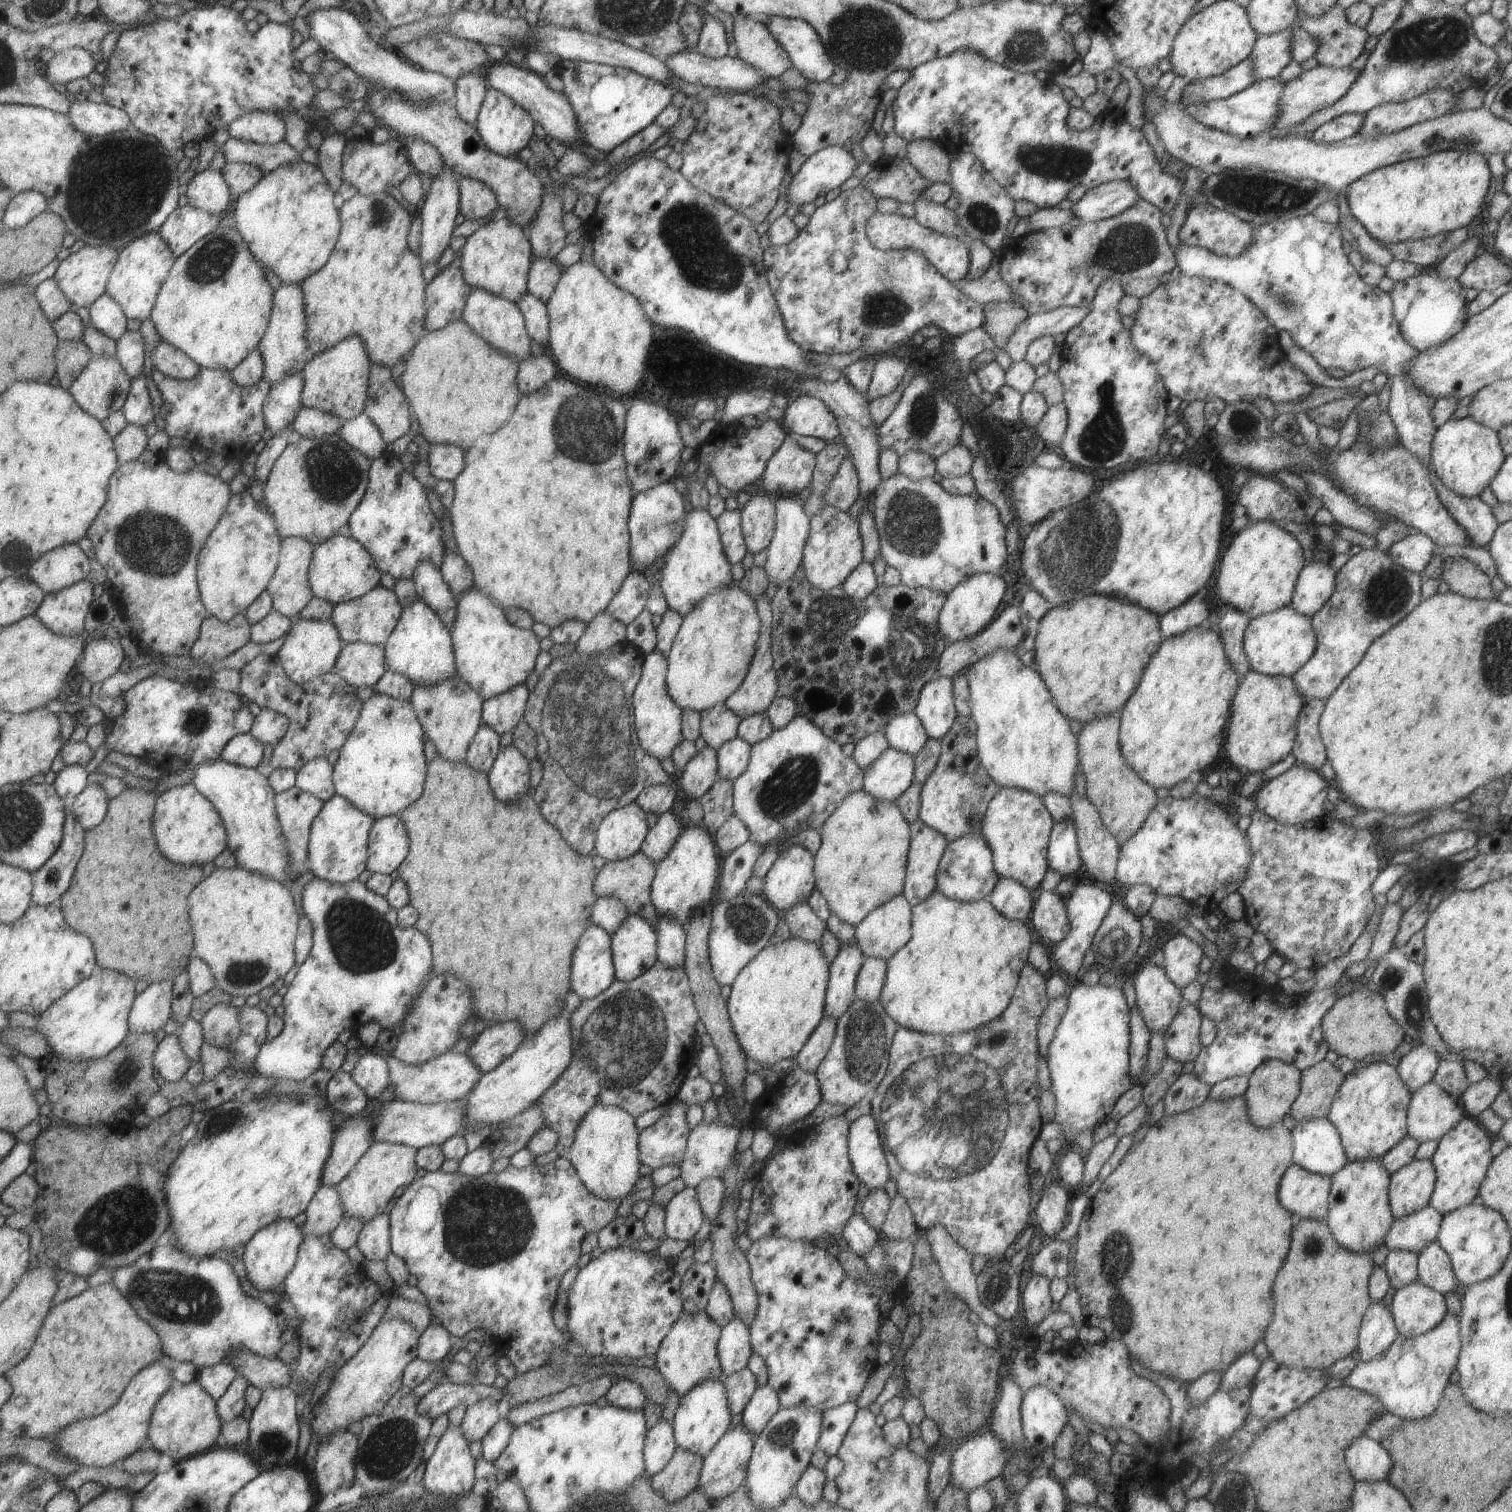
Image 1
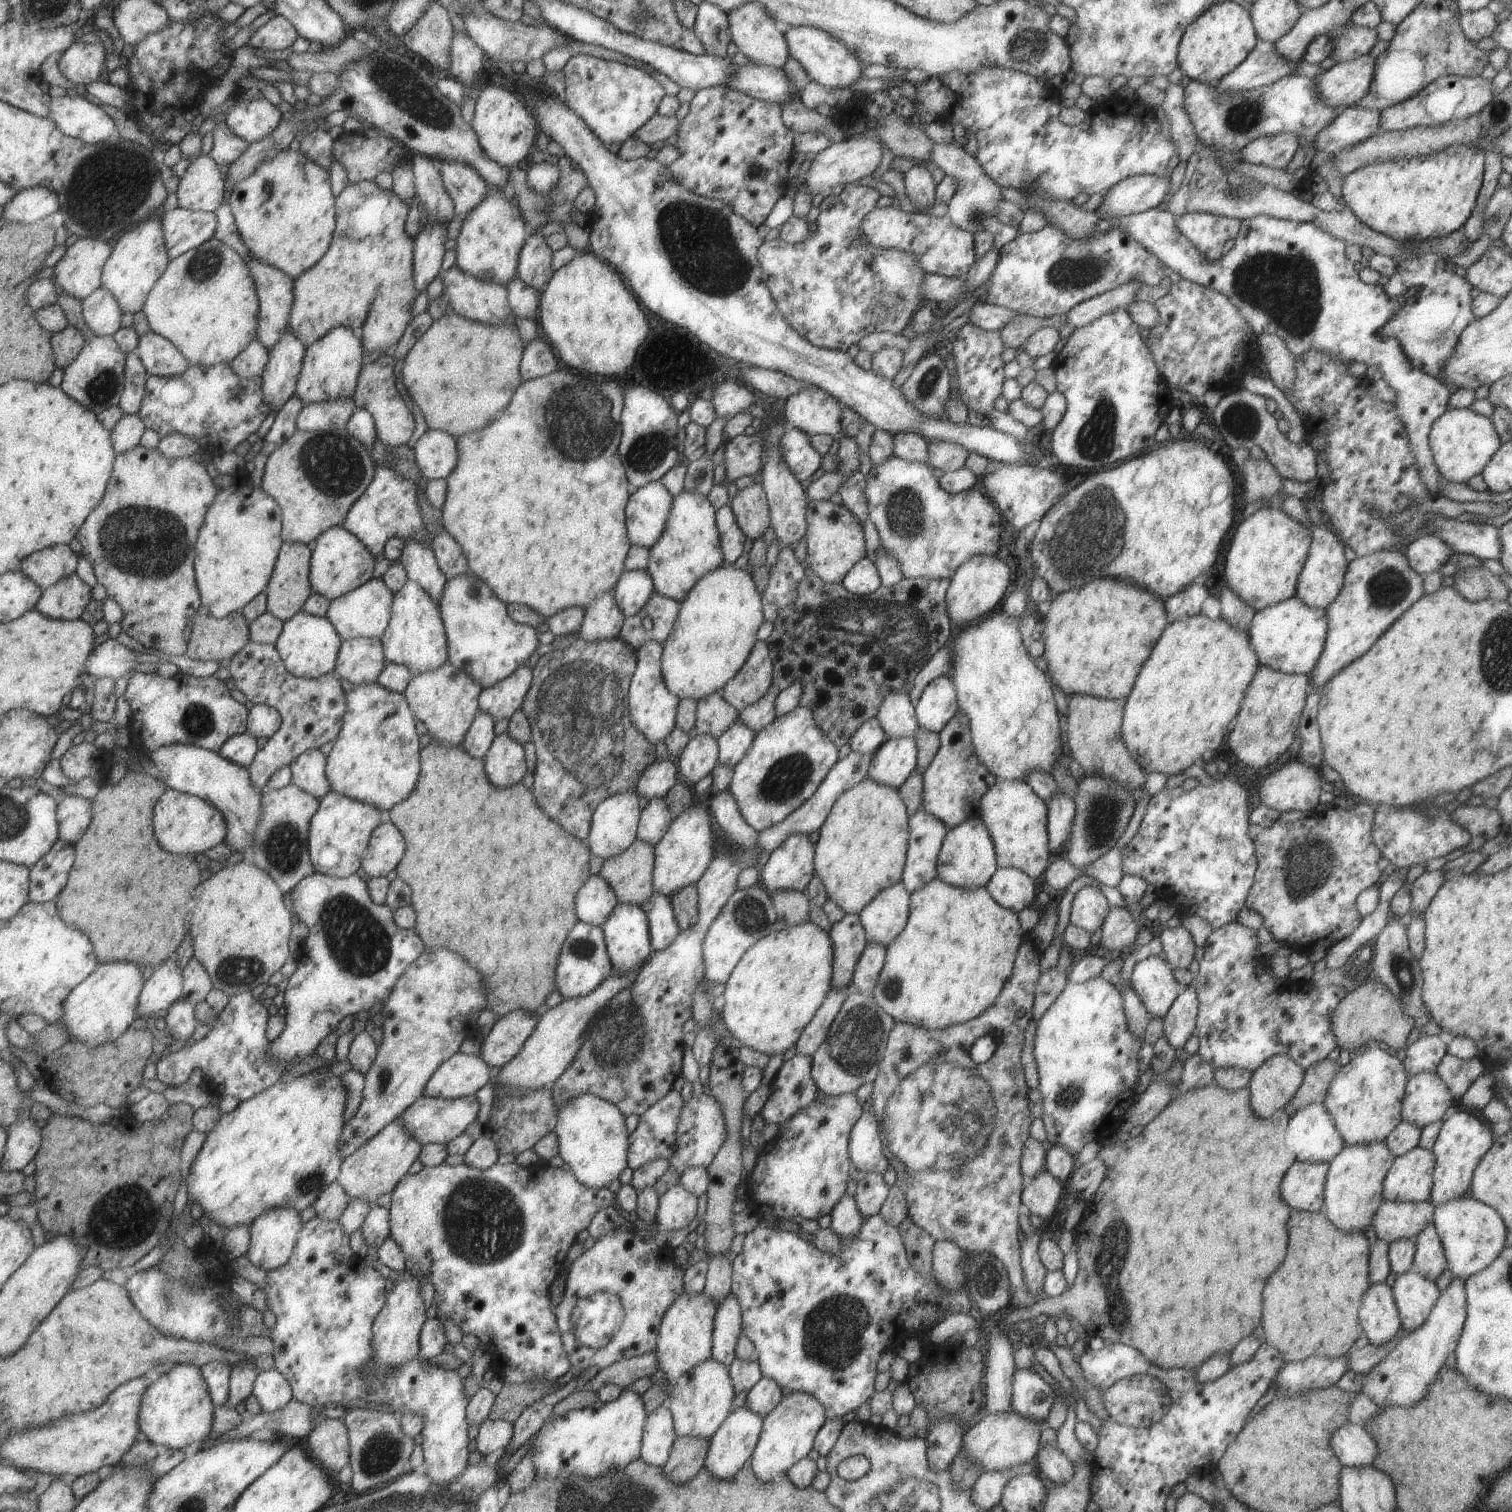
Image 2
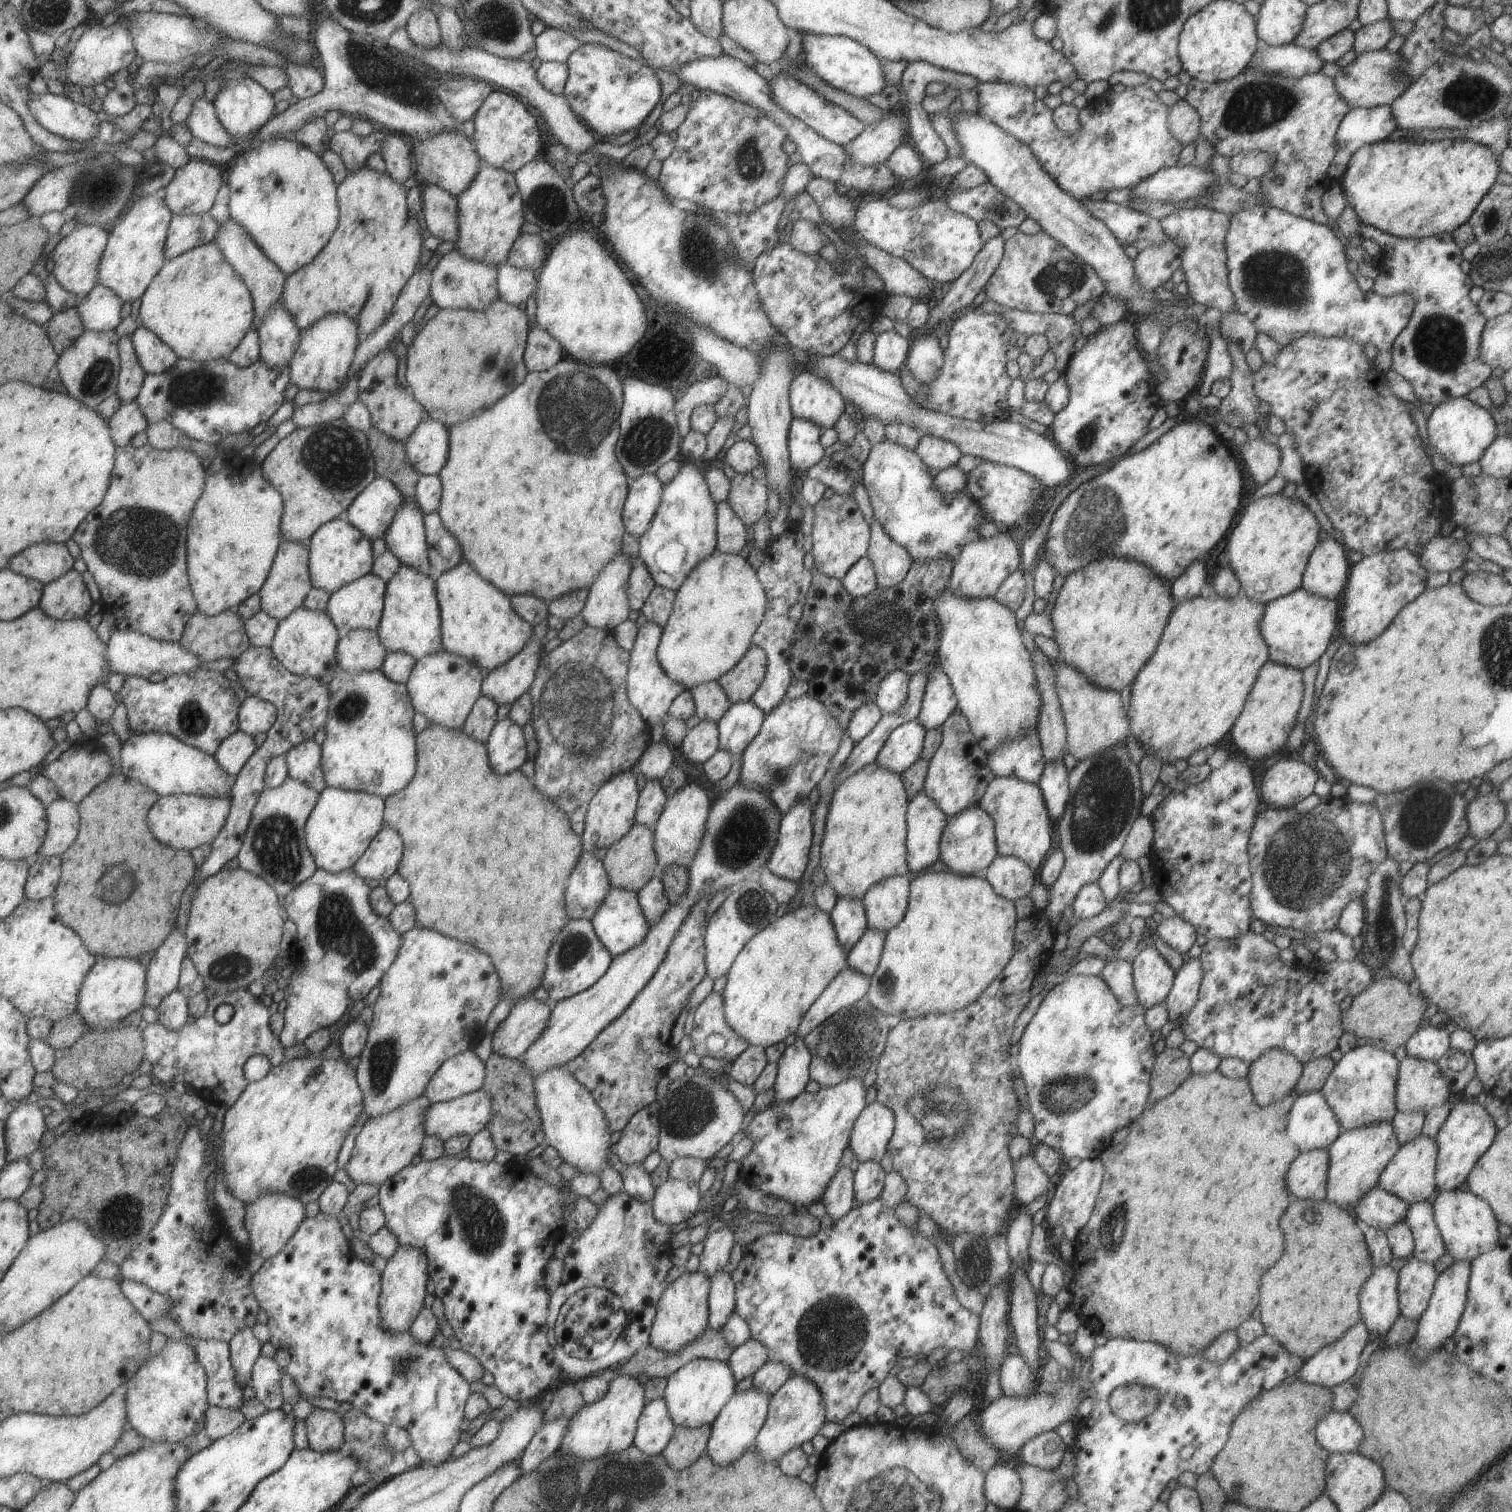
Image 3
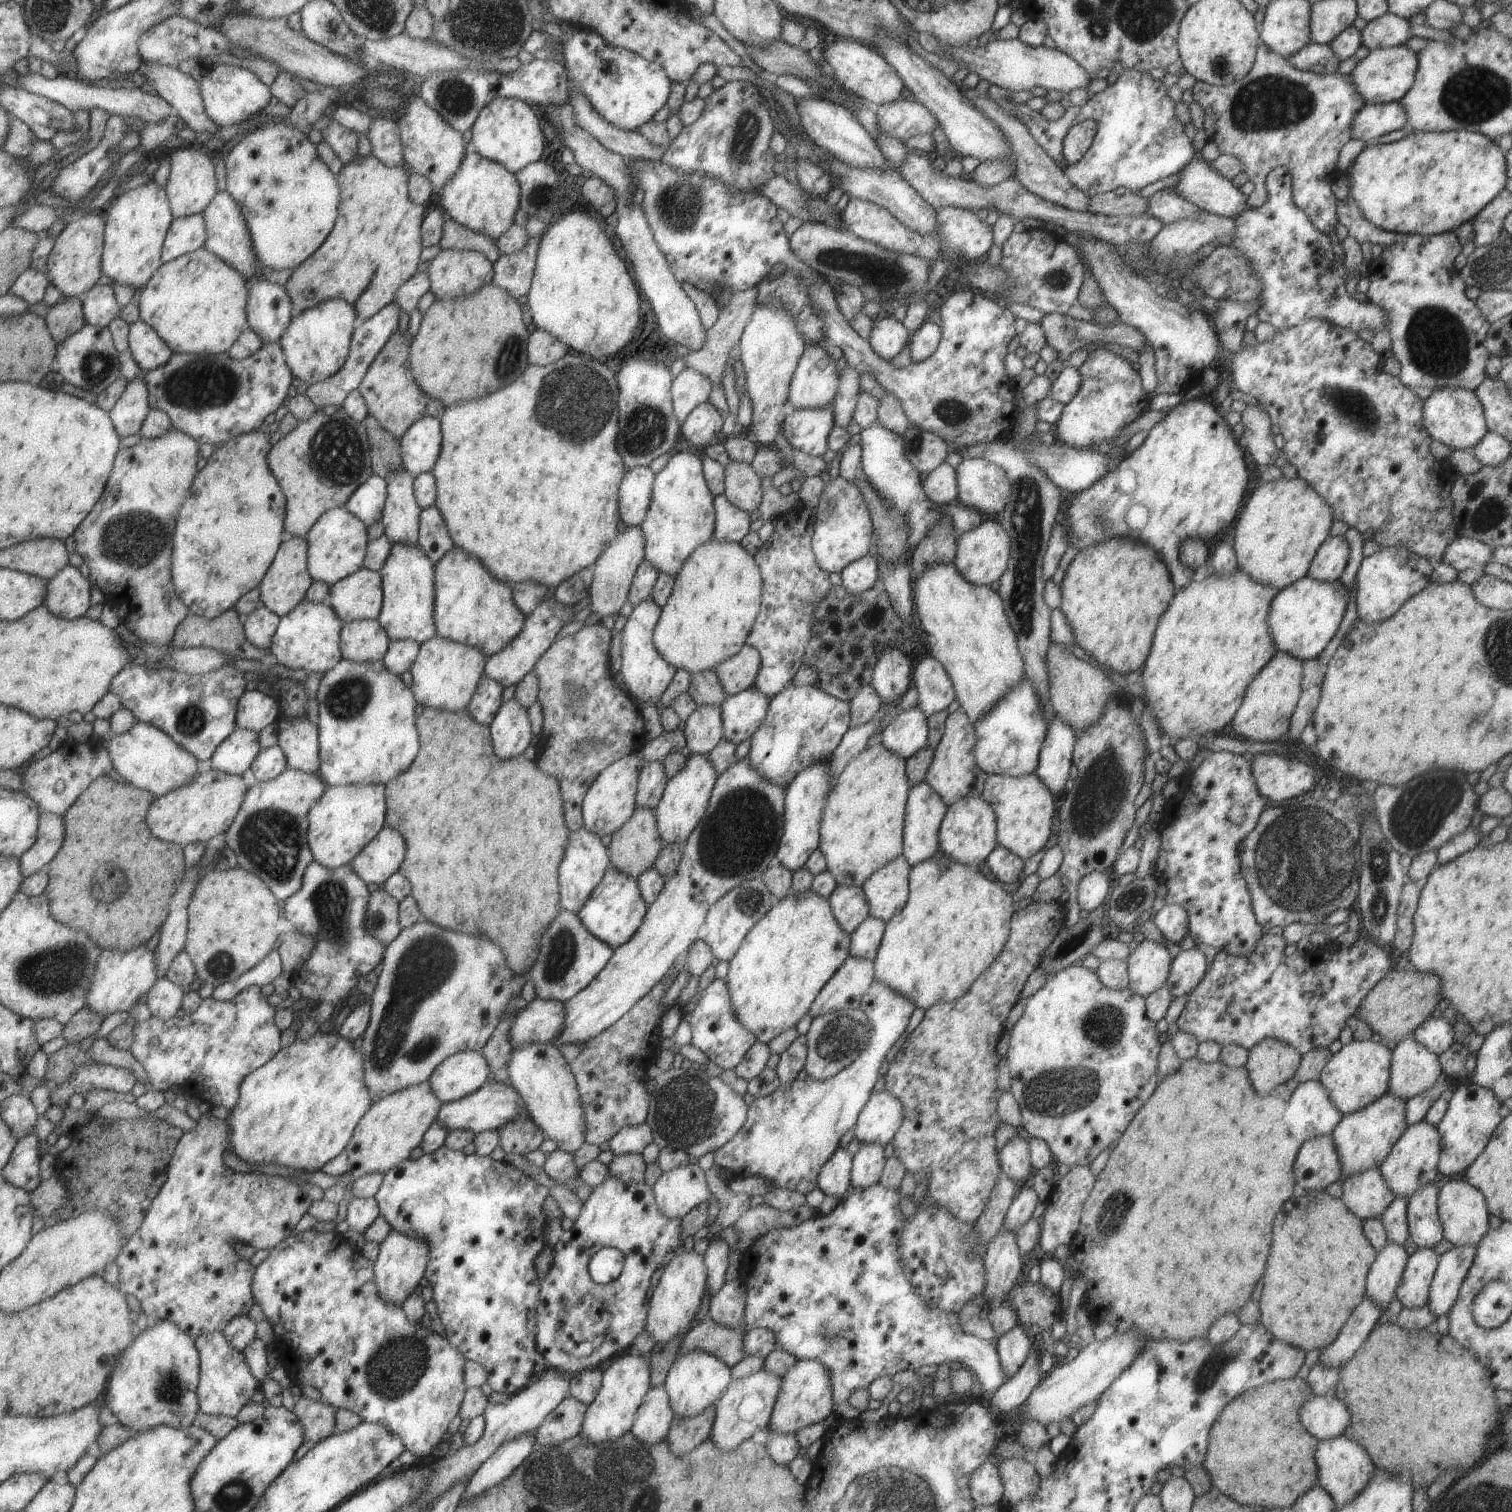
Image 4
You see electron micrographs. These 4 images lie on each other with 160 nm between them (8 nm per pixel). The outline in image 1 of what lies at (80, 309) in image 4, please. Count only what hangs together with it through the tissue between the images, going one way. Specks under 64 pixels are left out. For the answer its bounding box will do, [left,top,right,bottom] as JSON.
[56,341,93,389]

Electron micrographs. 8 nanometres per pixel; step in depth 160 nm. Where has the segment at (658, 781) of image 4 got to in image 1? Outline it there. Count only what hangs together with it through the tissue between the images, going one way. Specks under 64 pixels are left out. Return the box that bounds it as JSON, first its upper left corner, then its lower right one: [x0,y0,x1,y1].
[640,811,681,866]

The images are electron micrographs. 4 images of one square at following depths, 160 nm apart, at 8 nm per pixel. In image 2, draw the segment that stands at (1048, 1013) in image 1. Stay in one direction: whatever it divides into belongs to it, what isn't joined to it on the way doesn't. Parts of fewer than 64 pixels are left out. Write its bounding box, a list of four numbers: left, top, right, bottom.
[1032,964,1067,1024]

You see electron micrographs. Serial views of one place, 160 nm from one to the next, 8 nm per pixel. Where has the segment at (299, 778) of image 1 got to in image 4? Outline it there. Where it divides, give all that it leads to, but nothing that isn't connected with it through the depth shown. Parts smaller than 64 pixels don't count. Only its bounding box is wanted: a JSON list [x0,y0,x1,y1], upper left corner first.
[277,717,320,774]

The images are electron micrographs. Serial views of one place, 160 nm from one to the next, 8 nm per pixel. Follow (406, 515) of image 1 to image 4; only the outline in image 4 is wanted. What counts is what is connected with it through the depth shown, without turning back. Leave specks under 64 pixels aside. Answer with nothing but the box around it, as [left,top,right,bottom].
[344,474,387,526]

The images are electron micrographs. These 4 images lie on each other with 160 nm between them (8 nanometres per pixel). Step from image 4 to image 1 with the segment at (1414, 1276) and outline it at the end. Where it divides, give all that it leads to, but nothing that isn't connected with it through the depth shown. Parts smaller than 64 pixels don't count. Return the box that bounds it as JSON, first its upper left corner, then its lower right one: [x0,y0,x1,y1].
[1391,1280,1447,1338]

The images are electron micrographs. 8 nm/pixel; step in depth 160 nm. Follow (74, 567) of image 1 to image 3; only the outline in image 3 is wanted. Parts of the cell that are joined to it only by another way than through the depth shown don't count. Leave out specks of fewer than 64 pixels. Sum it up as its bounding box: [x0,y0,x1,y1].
[9,541,77,585]

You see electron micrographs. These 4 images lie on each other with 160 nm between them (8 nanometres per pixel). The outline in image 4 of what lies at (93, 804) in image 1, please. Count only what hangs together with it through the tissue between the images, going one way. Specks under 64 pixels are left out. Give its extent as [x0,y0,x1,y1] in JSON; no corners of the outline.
[20,811,65,878]

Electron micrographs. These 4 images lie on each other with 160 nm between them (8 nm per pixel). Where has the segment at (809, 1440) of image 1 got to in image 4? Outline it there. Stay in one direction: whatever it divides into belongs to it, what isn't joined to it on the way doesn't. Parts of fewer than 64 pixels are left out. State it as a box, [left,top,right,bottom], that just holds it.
[767,1359,832,1435]

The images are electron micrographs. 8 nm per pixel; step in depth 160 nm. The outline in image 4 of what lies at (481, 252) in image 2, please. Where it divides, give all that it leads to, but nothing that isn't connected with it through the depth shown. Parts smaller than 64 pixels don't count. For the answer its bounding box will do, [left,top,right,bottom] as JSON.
[437,146,520,241]

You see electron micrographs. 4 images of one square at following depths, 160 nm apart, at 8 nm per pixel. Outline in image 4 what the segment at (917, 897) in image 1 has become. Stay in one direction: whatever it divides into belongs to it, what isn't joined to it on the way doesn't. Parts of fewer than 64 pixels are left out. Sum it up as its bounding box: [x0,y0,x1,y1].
[902,780,947,867]

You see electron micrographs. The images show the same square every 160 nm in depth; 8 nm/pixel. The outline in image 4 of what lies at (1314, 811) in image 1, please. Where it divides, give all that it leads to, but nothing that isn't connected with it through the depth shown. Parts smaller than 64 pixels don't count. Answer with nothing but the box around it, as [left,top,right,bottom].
[1250,754,1315,804]

